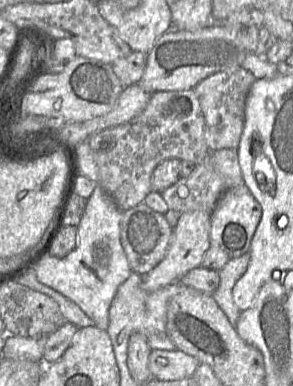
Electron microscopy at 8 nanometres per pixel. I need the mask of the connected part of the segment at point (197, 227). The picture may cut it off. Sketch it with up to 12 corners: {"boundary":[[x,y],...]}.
{"boundary":[[182,213],[163,260],[141,275],[147,292],[200,267],[211,213]]}

